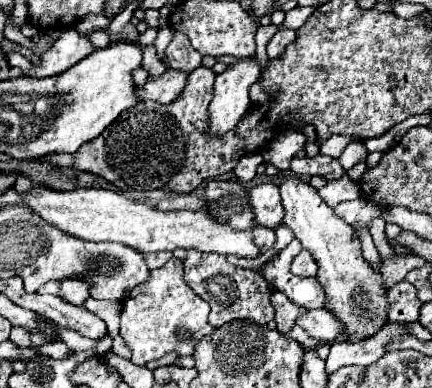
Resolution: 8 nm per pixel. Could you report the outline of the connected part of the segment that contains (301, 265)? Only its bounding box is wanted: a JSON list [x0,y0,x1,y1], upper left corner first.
[291,250,317,276]

